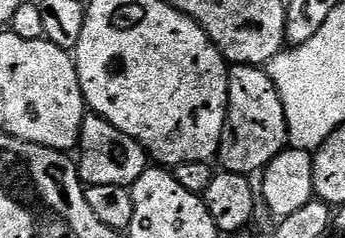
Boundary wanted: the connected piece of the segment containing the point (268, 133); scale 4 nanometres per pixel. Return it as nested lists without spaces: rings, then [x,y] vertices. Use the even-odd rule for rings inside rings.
[[[234,65],[229,69],[228,141],[220,154],[224,172],[257,175],[287,148],[289,132],[279,91],[264,68]]]

